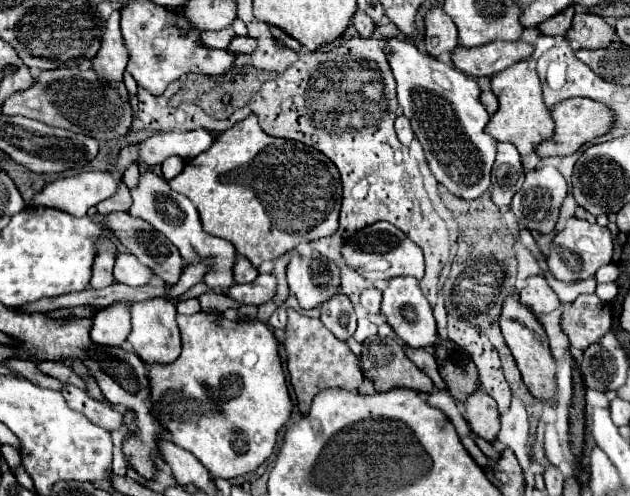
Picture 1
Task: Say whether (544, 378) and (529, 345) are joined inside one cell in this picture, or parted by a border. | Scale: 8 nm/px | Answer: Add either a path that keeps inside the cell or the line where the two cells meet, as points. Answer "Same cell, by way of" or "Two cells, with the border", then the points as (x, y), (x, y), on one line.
Same cell, by way of (542, 363)

